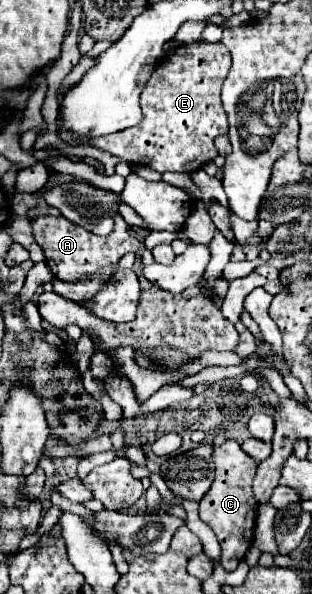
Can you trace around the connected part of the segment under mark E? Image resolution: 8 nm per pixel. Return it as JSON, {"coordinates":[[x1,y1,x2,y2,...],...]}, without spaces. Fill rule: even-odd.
{"coordinates":[[196,41,188,45,180,45,174,49,172,55,166,55,152,71,150,79,146,81,146,87,140,97,142,105,142,121,136,127,124,129,122,133,112,133,106,137,76,137,70,133,70,129,64,129,62,119,56,119,58,125,58,137,68,143,68,145,92,145,100,151,108,151,120,161,126,161,130,165,146,165,158,173,166,171,184,171,184,173,194,173,202,169,208,161,218,157,218,151,214,147,214,139,218,135,224,135,228,131,228,119,220,101,220,89,222,83,228,75,230,69,230,51,222,41,218,43,206,43,206,41]]}

